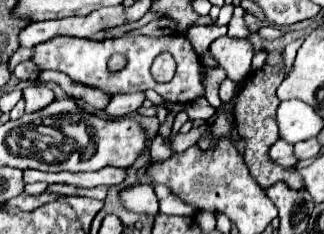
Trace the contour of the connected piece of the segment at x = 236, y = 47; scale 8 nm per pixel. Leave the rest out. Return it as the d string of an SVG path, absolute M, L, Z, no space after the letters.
M220 37L212 41L210 45L212 57L218 61L218 67L222 67L234 83L244 79L250 73L250 63L254 57L252 43L248 39L230 39Z

